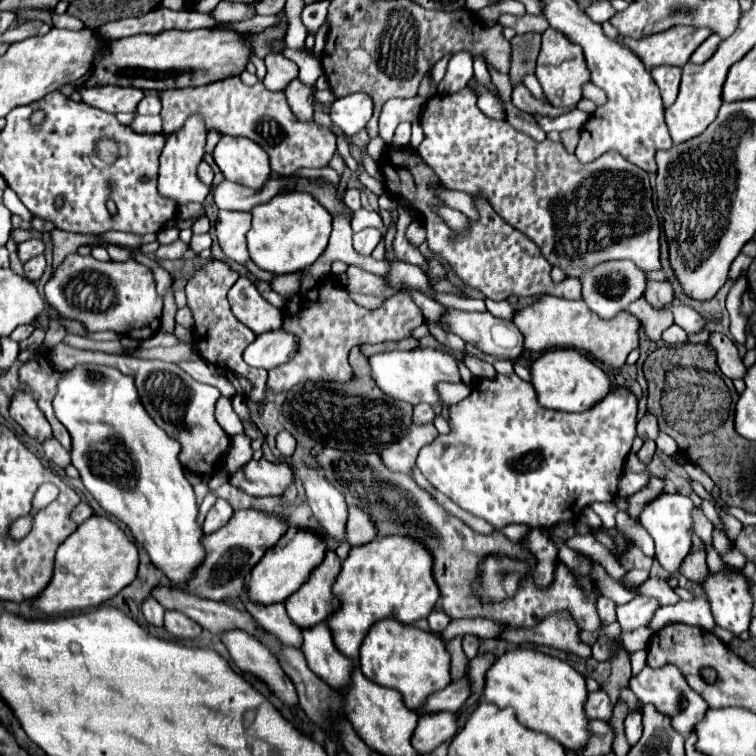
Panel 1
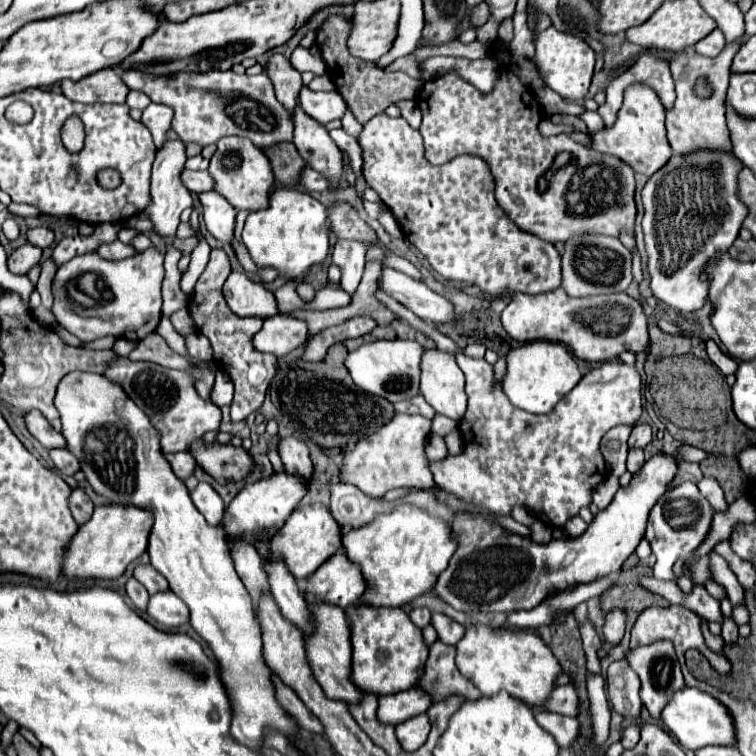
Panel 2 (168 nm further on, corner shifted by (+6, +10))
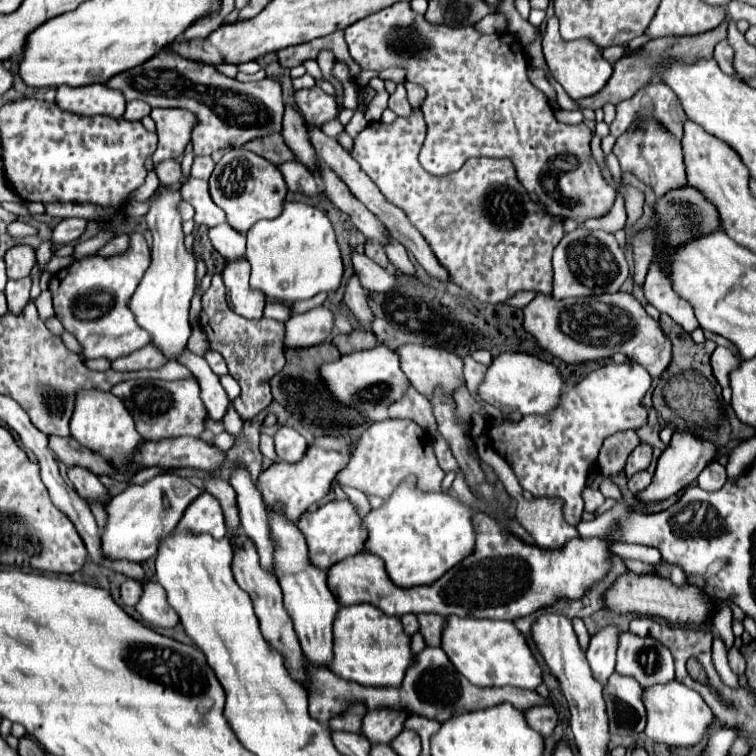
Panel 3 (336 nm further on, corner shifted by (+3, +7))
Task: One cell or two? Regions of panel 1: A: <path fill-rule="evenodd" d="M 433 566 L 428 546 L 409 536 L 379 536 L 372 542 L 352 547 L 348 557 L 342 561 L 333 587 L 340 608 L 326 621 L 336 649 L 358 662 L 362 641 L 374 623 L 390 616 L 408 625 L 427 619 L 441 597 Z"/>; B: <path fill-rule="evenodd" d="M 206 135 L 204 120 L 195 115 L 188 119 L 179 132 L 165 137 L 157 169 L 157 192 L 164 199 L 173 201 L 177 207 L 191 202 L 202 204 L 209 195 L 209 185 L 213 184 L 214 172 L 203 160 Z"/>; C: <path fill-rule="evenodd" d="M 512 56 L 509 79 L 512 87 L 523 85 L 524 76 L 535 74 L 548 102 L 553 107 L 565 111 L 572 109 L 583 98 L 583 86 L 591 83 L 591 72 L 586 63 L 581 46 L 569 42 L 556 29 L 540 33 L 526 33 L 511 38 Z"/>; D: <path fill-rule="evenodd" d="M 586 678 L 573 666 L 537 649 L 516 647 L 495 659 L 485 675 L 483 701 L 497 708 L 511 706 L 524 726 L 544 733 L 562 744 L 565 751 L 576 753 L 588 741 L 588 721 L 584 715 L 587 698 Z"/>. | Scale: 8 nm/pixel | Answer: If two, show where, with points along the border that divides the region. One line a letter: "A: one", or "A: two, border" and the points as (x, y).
A: one
B: two, border (202, 158), (197, 165), (196, 174), (208, 186)
C: two, border (541, 35), (540, 48), (534, 69), (535, 73)
D: one

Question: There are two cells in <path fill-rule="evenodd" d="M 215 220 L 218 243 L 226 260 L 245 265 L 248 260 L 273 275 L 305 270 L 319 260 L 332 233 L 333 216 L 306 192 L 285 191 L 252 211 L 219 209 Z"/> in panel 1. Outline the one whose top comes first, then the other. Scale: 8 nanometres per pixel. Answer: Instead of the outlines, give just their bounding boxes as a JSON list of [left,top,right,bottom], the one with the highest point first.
[[247,191,333,275],[215,209,251,265]]

